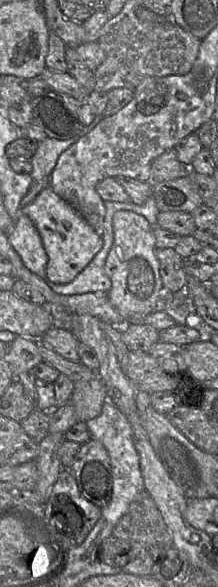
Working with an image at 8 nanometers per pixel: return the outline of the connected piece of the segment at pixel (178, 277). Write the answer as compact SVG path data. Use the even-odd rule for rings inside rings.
M174 248L156 249L160 262L160 275L166 293L185 291L188 276L184 269L185 260Z

